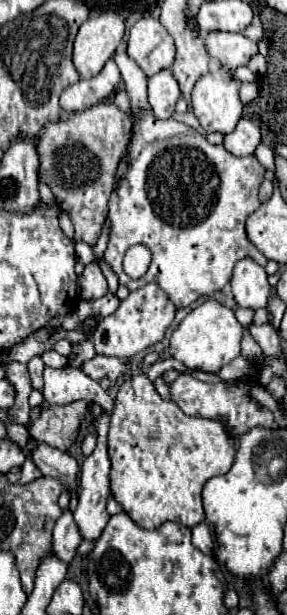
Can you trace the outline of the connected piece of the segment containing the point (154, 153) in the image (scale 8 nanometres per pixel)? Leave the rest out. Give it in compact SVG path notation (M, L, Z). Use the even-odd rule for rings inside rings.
M117 51L113 55L115 63L121 69L123 85L129 95L133 109L133 133L129 141L127 173L119 179L117 189L113 189L109 199L109 245L105 249L103 261L117 273L119 285L125 285L129 291L135 291L147 283L157 283L177 309L189 307L193 301L207 297L215 291L221 291L233 275L233 267L241 259L253 259L255 263L267 263L265 255L247 239L245 219L261 205L257 199L259 185L263 183L265 169L255 159L255 155L235 157L225 151L223 145L211 145L201 133L179 123L175 119L157 119L147 101L147 77L143 69L127 55L127 51ZM143 243L151 249L153 261L149 271L141 279L131 279L123 271L123 255L131 245Z

